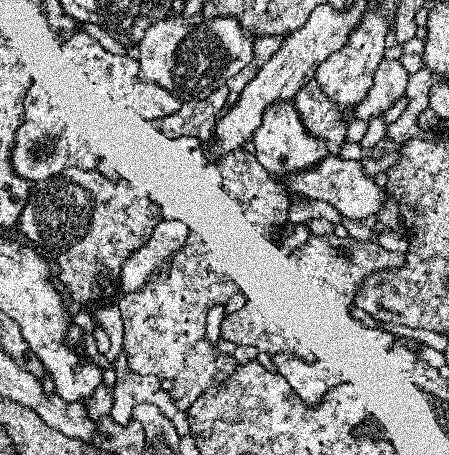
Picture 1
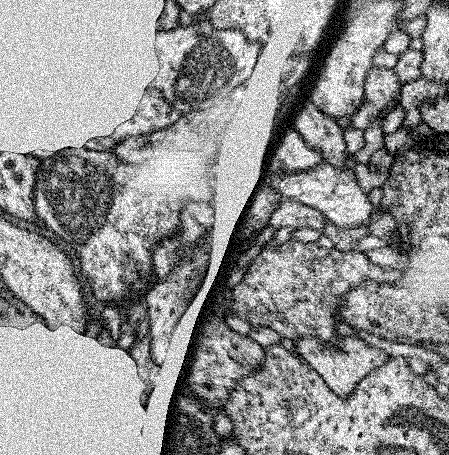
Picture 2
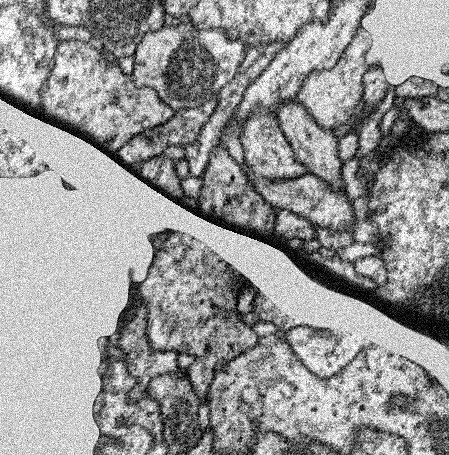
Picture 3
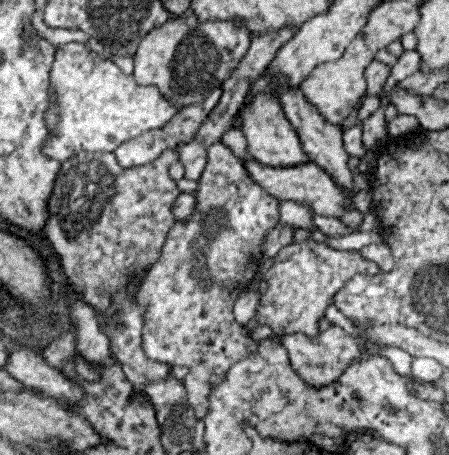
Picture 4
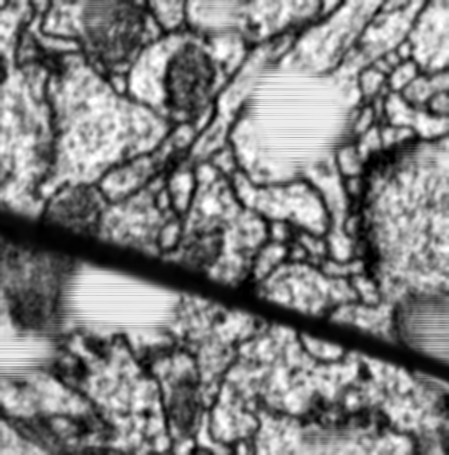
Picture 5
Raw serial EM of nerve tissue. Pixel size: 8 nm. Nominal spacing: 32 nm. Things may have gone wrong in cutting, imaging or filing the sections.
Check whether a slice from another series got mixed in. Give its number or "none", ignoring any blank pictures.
none

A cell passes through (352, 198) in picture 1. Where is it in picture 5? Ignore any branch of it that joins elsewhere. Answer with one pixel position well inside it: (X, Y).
(300, 204)

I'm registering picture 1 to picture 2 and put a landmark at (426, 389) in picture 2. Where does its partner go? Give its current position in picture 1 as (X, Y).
(428, 370)

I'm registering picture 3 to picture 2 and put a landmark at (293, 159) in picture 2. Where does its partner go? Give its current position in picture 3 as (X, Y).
(283, 170)

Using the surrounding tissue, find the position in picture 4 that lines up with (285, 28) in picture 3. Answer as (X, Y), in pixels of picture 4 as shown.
(289, 21)

